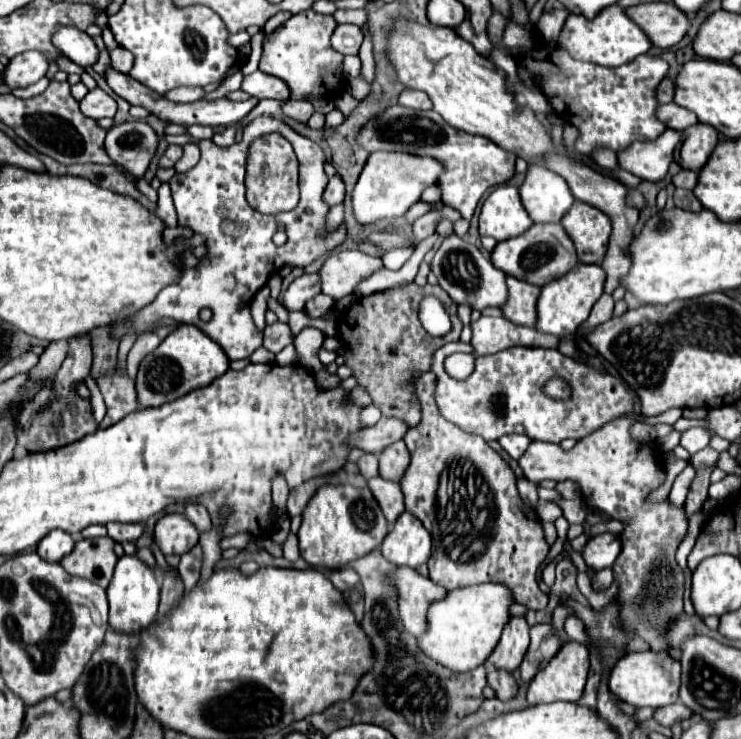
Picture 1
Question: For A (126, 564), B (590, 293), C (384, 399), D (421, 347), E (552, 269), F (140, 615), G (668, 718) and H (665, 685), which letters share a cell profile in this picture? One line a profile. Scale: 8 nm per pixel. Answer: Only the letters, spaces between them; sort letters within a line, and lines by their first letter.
A F
B
C D
E
G
H

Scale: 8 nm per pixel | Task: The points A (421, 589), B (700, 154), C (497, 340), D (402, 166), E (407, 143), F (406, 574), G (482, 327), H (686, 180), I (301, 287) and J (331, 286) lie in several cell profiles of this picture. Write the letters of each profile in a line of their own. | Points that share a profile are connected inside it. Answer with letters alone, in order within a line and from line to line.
A F
B
C G
D
E
H
I
J

